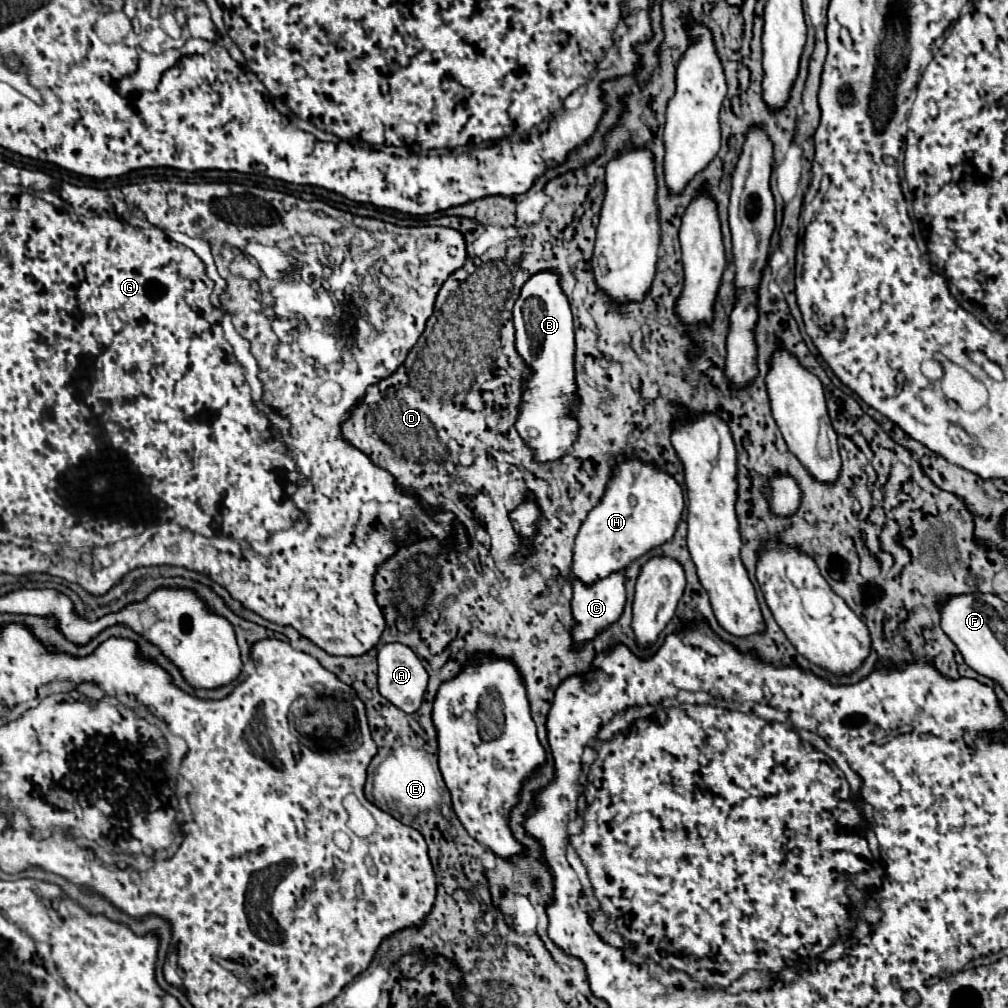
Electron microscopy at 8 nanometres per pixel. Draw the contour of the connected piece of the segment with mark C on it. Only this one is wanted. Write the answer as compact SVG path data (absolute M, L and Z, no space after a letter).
M615 572L609 578L603 578L591 586L581 584L579 580L573 580L573 650L579 650L583 644L595 640L603 630L611 628L623 612L625 606L625 578L623 572Z

